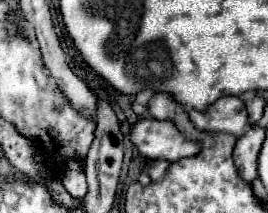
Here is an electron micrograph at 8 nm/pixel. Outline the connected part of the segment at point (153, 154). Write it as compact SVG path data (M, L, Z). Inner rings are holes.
M142 118L130 134L132 144L140 150L144 158L152 160L168 160L176 162L184 156L196 156L202 144L194 140L186 140L170 120Z

